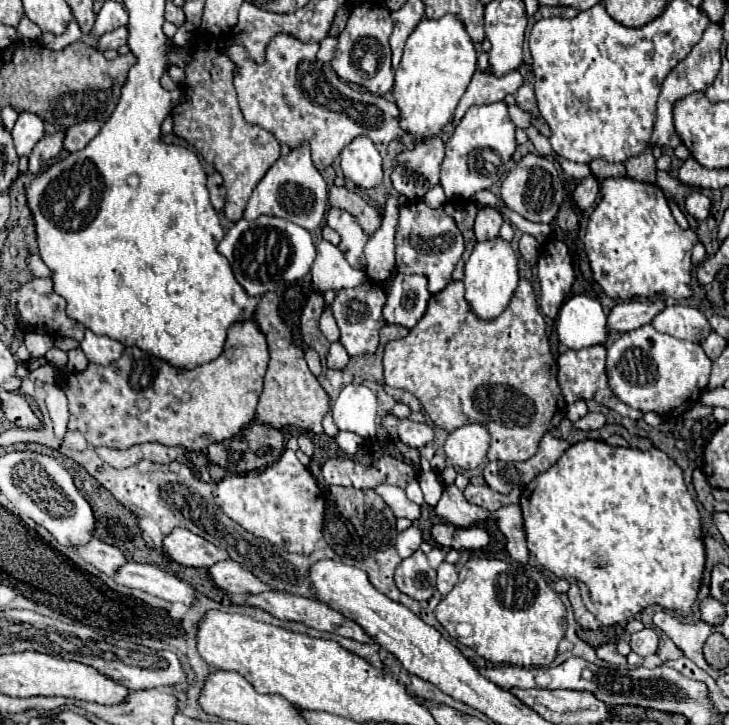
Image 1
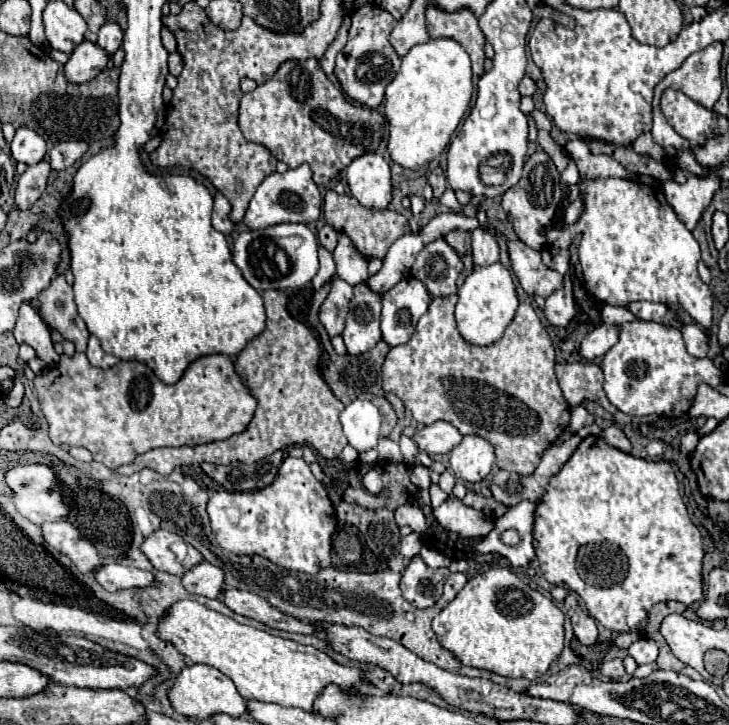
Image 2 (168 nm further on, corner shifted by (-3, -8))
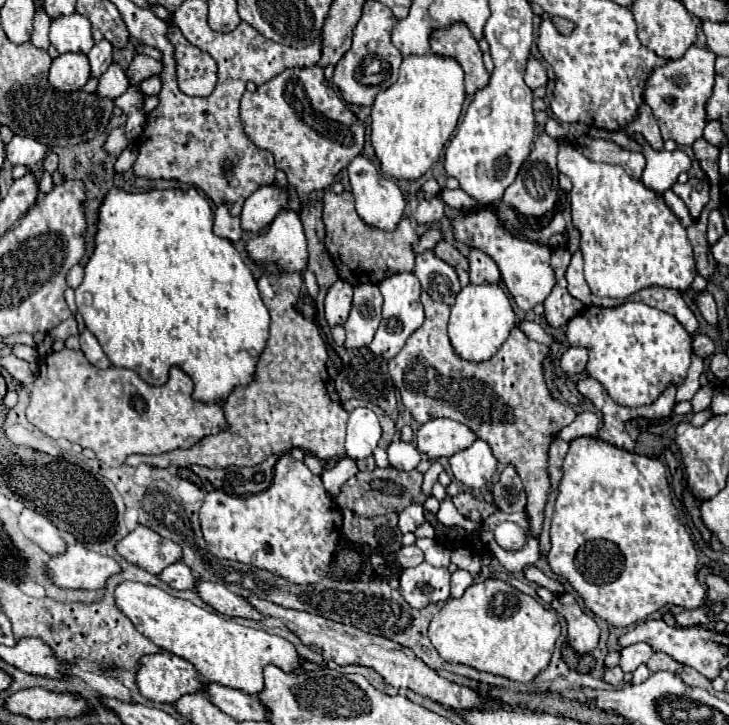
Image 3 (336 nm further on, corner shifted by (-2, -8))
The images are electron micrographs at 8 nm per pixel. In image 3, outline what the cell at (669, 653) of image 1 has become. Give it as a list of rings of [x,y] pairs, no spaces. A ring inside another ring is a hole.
[[[654,652],[652,658],[646,662],[646,666],[650,668],[650,672],[658,672],[658,670],[666,670],[672,674],[681,674],[683,665],[678,664],[674,658],[670,658],[664,652]]]

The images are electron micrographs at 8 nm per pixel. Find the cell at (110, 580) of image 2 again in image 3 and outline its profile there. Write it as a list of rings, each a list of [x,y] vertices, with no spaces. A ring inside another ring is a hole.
[[[68,544],[62,556],[48,562],[50,576],[60,588],[104,588],[108,578],[120,572],[120,564],[108,556],[96,554],[84,546]]]

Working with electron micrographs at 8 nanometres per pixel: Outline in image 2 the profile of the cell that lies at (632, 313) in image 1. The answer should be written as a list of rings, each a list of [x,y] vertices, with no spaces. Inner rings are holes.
[[[601,324],[597,328],[593,328],[585,338],[583,342],[579,344],[579,356],[583,360],[595,360],[595,358],[601,358],[619,338],[619,332],[617,332],[617,326],[607,326],[607,324]]]

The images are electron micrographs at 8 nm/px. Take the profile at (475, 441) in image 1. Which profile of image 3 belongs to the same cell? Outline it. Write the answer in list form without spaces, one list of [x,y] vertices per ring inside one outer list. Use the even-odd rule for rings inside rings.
[[[476,440],[472,446],[450,456],[450,468],[456,480],[466,488],[482,488],[496,472],[498,460],[484,440]]]

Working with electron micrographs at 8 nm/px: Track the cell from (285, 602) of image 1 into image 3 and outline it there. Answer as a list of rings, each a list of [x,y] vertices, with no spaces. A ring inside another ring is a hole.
[[[198,582],[198,594],[200,598],[210,604],[216,612],[234,618],[234,616],[242,616],[242,618],[250,618],[250,620],[264,620],[264,614],[260,614],[246,598],[230,592],[226,586],[216,584],[216,582]]]

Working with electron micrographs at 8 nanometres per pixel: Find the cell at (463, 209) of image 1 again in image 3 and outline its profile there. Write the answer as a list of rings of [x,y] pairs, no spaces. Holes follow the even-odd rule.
[[[440,240],[440,242],[436,244],[436,248],[434,248],[434,254],[456,268],[462,286],[466,286],[466,284],[470,282],[470,280],[468,280],[468,260],[466,260],[466,256],[462,256],[462,252],[460,252],[454,244],[450,244],[450,242],[446,242],[446,240]]]

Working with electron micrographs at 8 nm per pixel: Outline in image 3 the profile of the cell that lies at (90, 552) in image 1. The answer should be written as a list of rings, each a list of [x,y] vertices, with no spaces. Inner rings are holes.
[[[22,510],[20,514],[20,530],[26,538],[36,542],[50,556],[60,556],[66,552],[66,542],[60,530],[42,514],[34,510]]]

